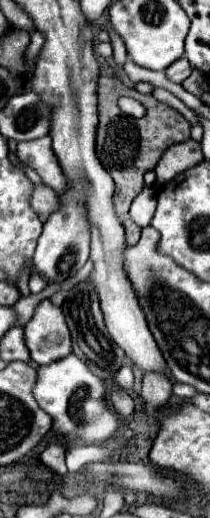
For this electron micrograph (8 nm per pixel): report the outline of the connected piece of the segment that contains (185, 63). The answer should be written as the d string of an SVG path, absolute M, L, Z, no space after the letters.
M179 58L179 60L175 60L165 72L167 72L167 78L169 78L171 82L181 84L185 78L189 78L191 70L193 70L193 68L191 68L189 60L187 60L187 58Z

